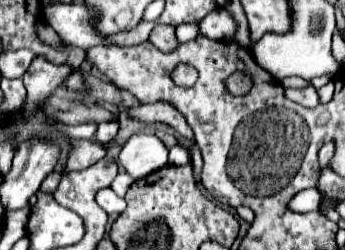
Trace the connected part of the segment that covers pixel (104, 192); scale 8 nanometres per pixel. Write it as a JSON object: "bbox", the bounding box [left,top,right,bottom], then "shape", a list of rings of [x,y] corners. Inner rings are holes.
{"bbox":[96,188,126,214],"shape":[[[102,188],[102,190],[98,190],[98,194],[96,194],[96,202],[98,202],[98,206],[100,206],[104,212],[108,212],[108,214],[120,214],[122,213],[122,210],[125,210],[126,208],[124,198],[116,196],[110,188]]]}

